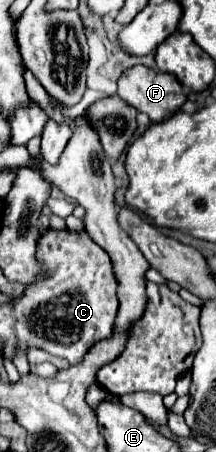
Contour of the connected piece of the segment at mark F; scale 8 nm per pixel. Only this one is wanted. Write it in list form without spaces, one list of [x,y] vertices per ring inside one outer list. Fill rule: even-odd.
[[[135,65],[135,67],[127,69],[127,71],[121,75],[117,95],[119,95],[127,105],[131,105],[131,107],[135,107],[137,111],[141,111],[141,113],[138,112],[136,116],[138,126],[149,125],[151,121],[157,123],[157,121],[163,121],[165,117],[175,115],[175,113],[183,107],[183,103],[187,101],[187,93],[185,93],[183,85],[177,83],[175,75],[161,73],[161,71],[149,69],[149,67],[145,67],[145,65]]]

